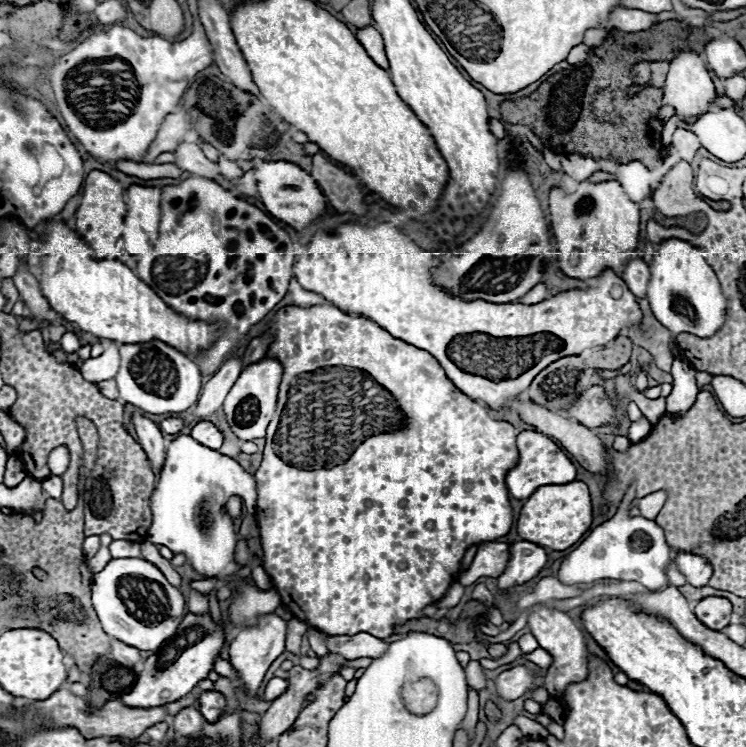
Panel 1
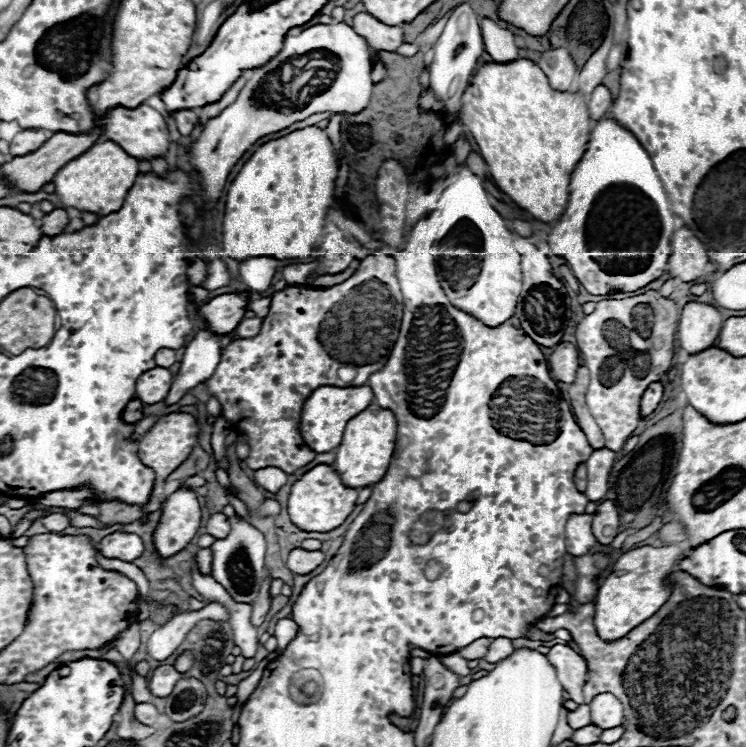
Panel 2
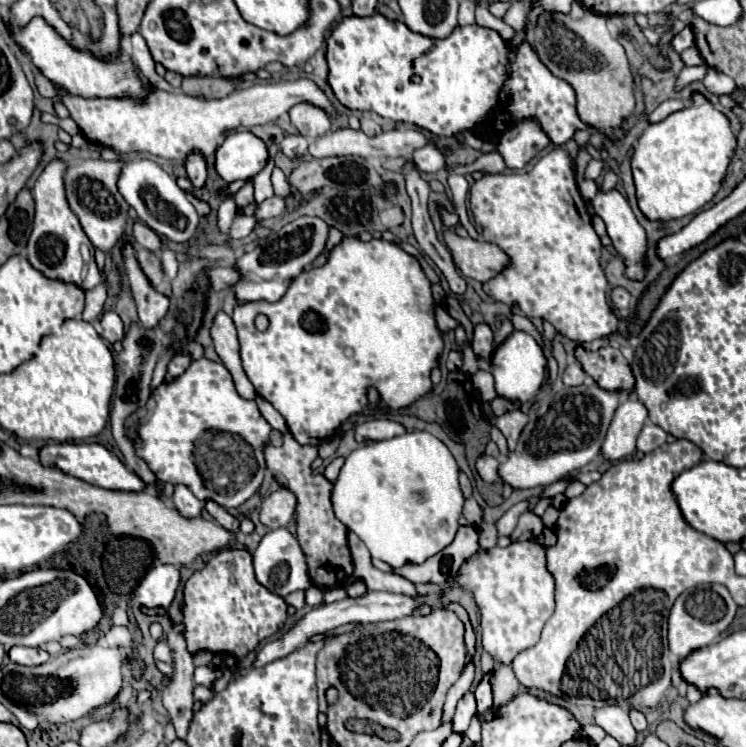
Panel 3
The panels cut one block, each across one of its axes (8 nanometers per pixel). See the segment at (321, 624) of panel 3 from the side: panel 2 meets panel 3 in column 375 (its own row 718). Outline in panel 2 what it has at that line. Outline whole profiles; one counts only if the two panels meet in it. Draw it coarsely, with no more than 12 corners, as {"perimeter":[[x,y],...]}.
{"perimeter":[[604,692],[590,702],[592,724],[608,730],[622,724],[616,696]]}

